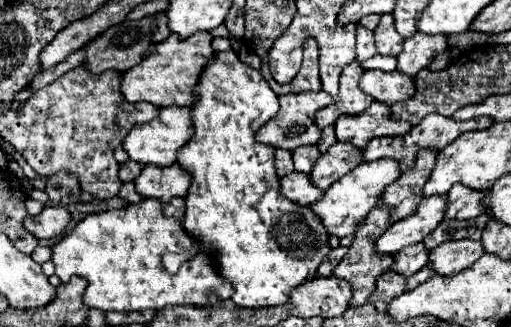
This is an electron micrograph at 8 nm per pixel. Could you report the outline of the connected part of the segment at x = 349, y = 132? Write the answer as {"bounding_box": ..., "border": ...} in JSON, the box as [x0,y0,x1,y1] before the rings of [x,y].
{"bounding_box":[336,101,412,149],"border":[[[372,101],[372,105],[360,115],[344,115],[336,121],[336,139],[348,141],[360,149],[368,145],[374,137],[386,135],[404,135],[412,125],[408,121],[396,121],[388,105],[380,105],[380,101]]]}

